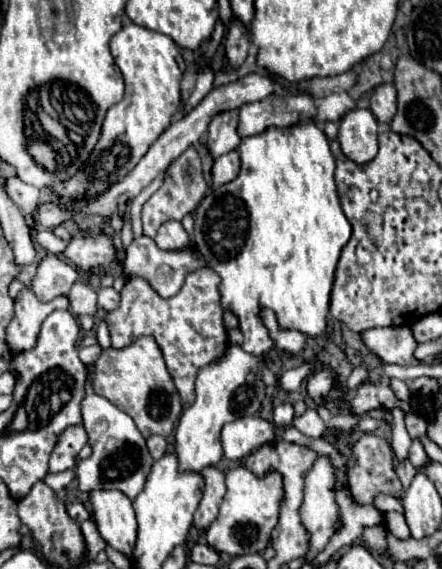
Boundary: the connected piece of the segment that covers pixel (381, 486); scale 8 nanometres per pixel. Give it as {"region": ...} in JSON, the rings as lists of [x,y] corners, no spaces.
{"region":[[[365,433],[353,447],[353,455],[349,457],[347,461],[349,465],[349,481],[347,481],[347,487],[353,495],[353,499],[357,503],[373,503],[373,497],[375,493],[387,493],[387,495],[393,495],[393,497],[401,497],[403,495],[403,487],[401,487],[401,481],[399,477],[395,475],[395,469],[393,469],[393,457],[391,457],[391,447],[385,439],[377,437],[377,435],[371,435],[371,433]]]}

